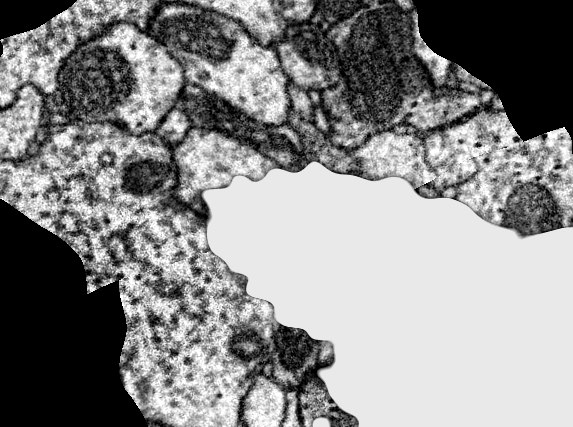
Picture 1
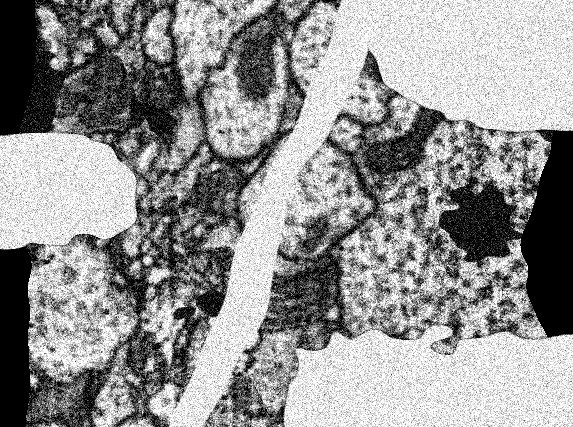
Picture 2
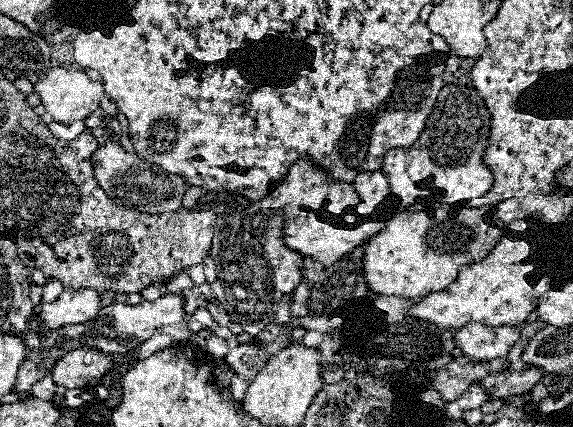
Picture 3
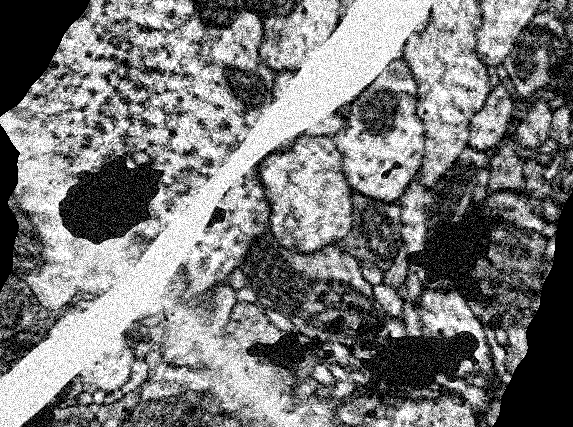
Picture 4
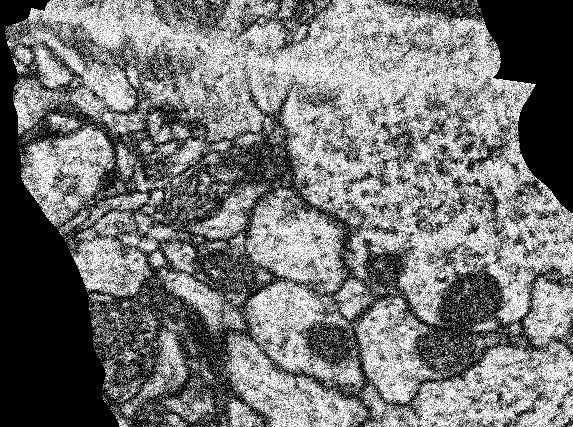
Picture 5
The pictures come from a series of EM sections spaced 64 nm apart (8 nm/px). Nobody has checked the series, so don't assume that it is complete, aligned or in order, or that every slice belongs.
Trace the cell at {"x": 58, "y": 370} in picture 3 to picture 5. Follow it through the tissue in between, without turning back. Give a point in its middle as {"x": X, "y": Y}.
{"x": 53, "y": 76}

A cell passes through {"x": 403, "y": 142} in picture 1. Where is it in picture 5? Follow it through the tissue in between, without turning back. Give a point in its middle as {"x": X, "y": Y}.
{"x": 102, "y": 265}

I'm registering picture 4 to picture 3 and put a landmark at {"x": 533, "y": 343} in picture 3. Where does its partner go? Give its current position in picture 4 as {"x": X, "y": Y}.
{"x": 514, "y": 77}

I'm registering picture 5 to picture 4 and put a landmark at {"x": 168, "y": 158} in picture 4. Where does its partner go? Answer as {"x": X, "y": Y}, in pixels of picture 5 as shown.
{"x": 392, "y": 161}

